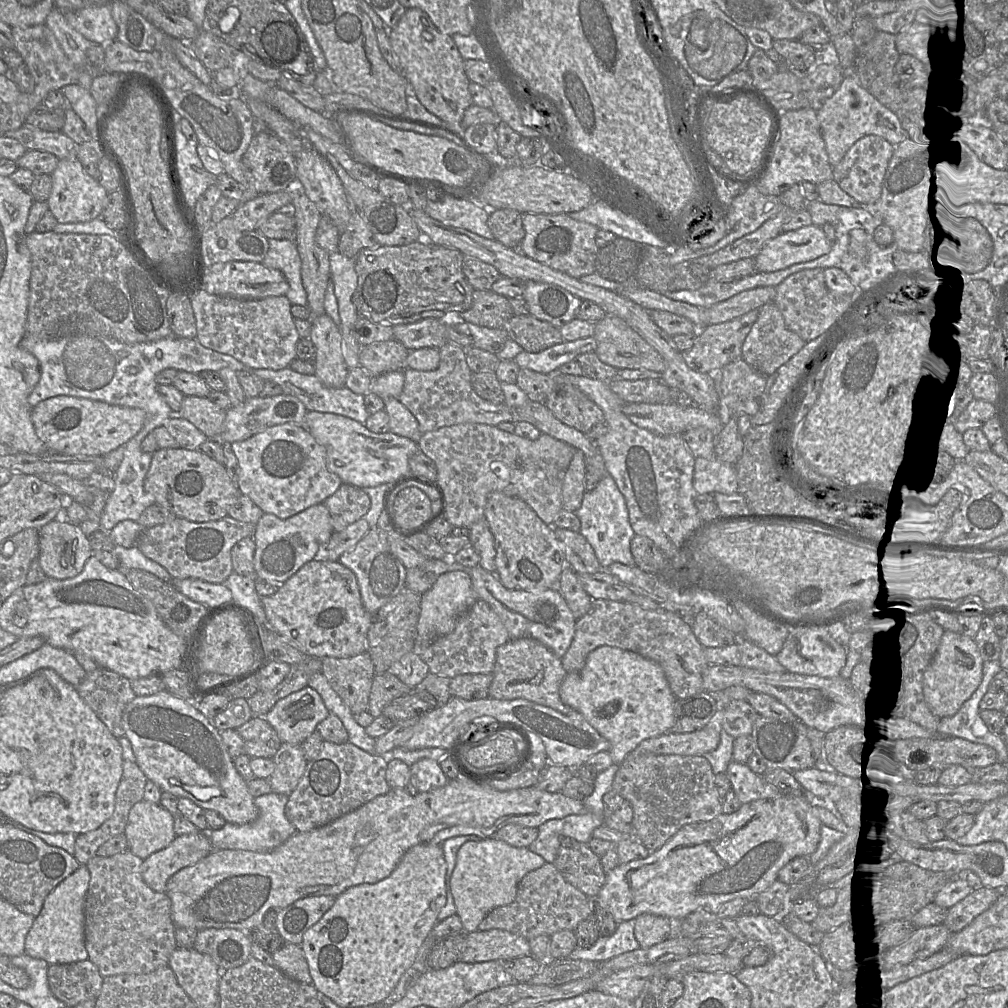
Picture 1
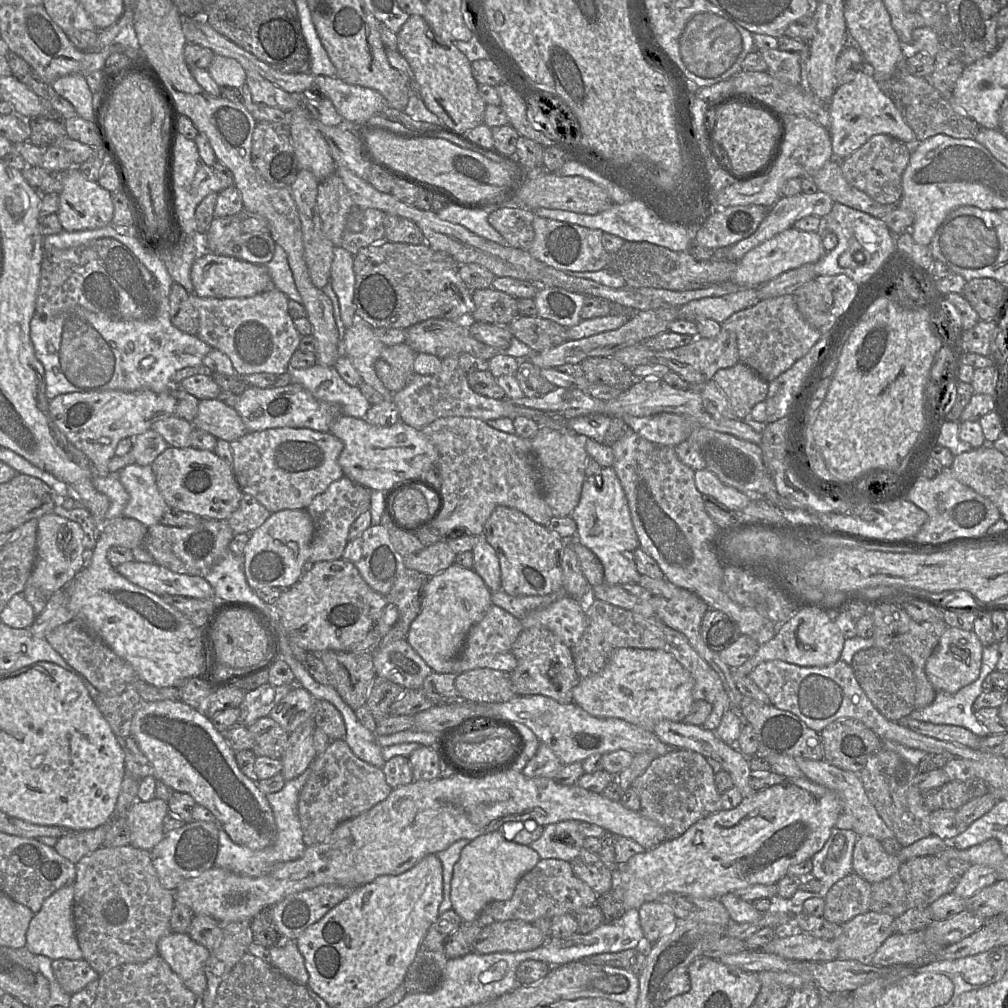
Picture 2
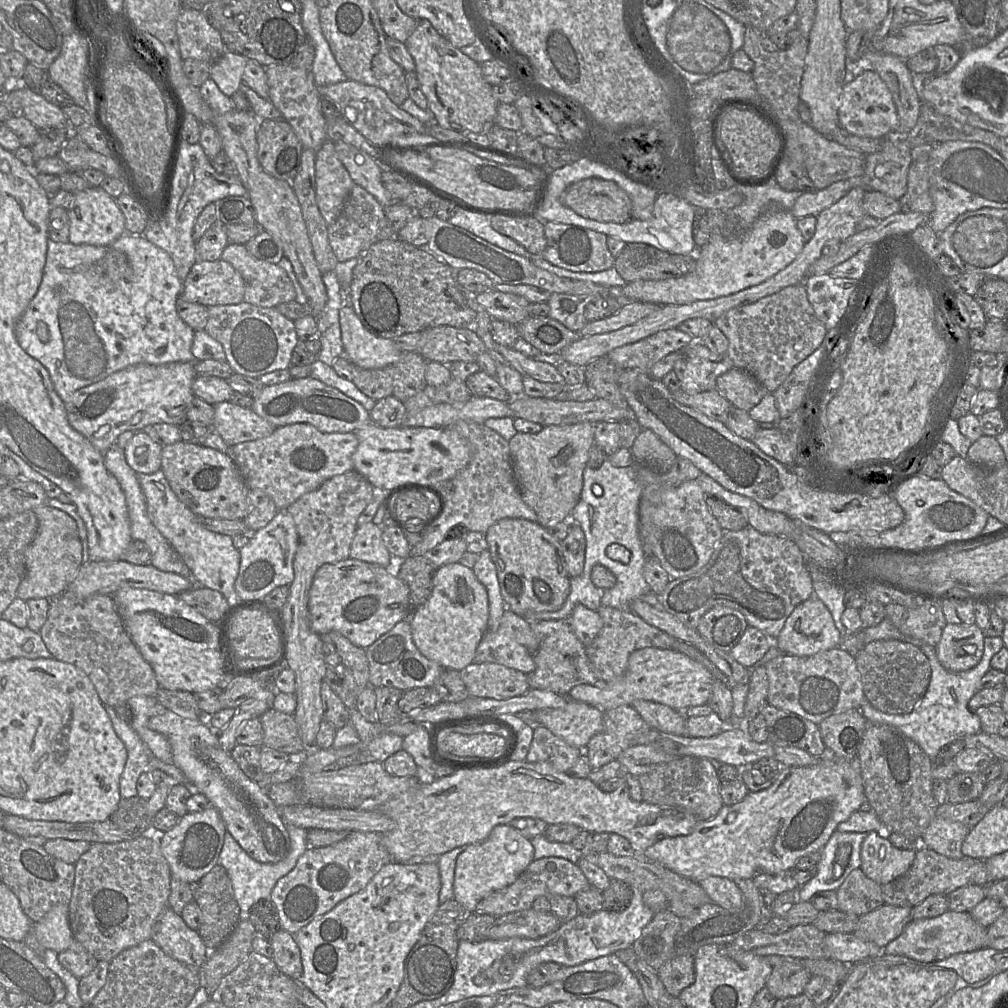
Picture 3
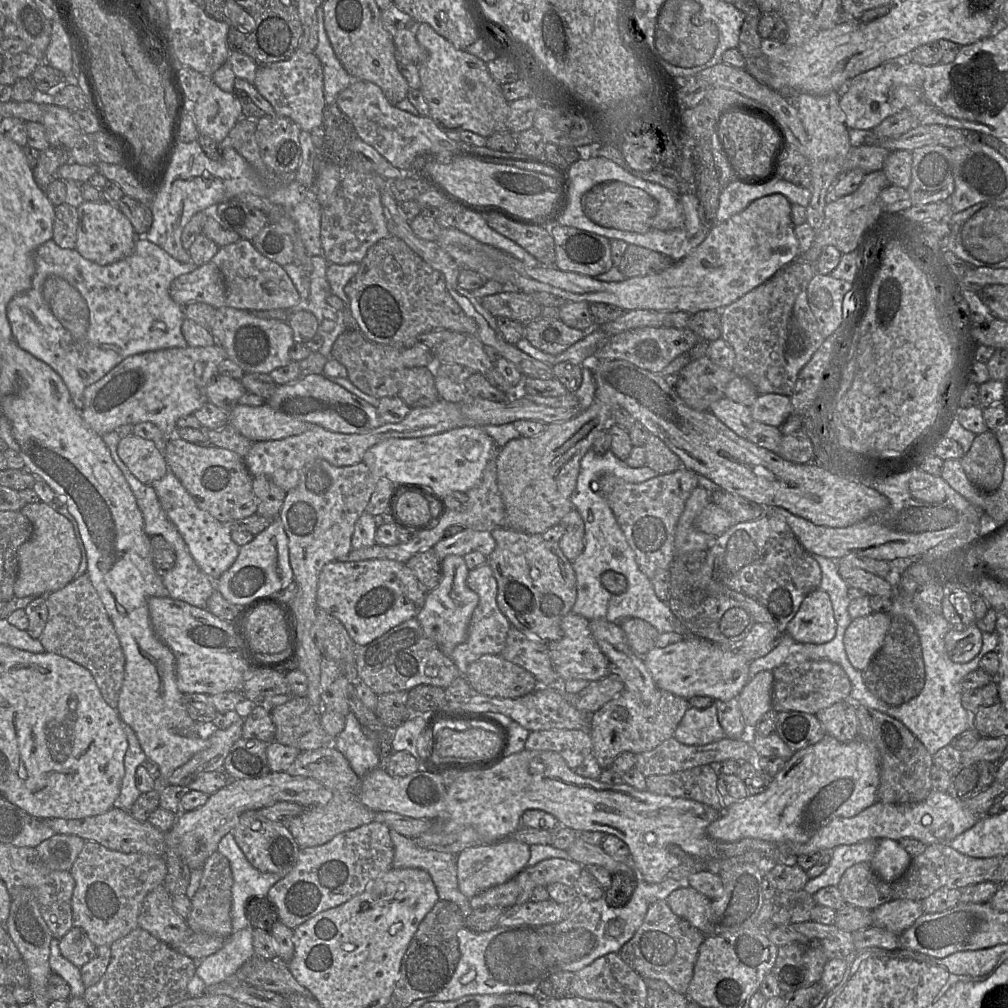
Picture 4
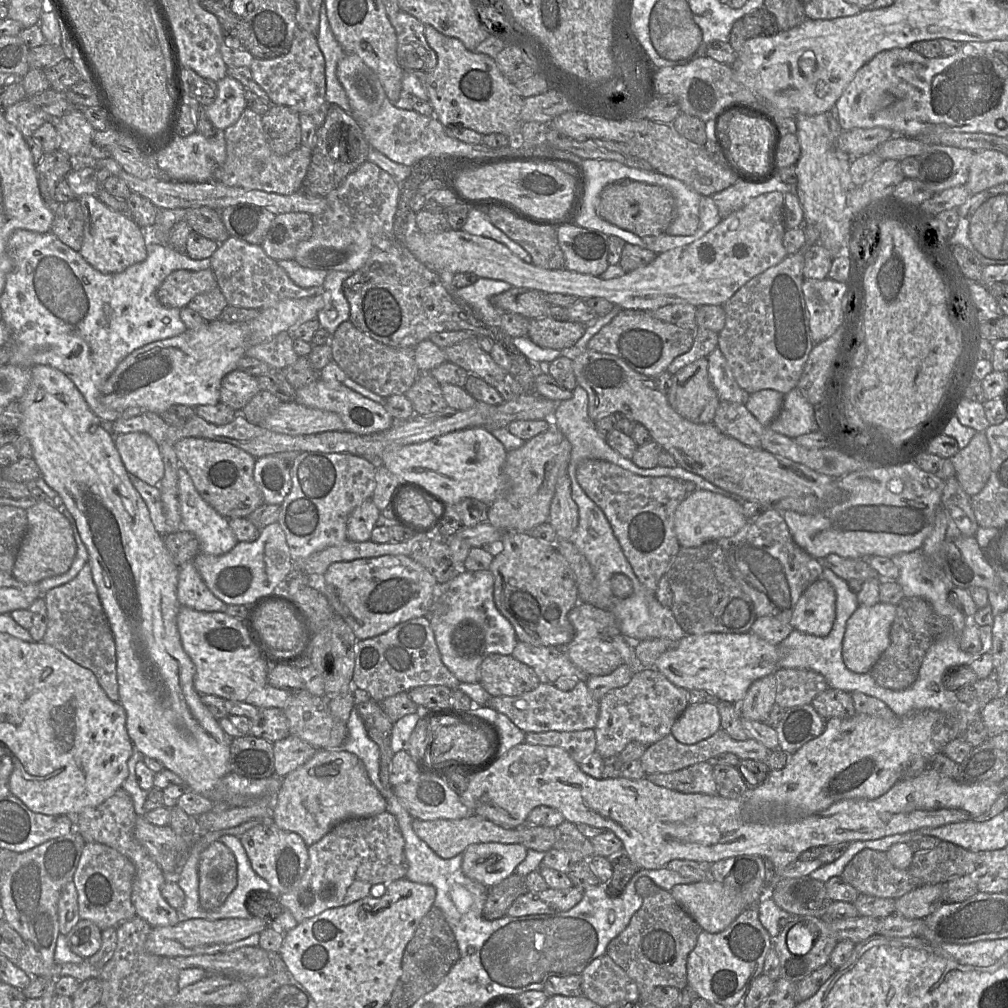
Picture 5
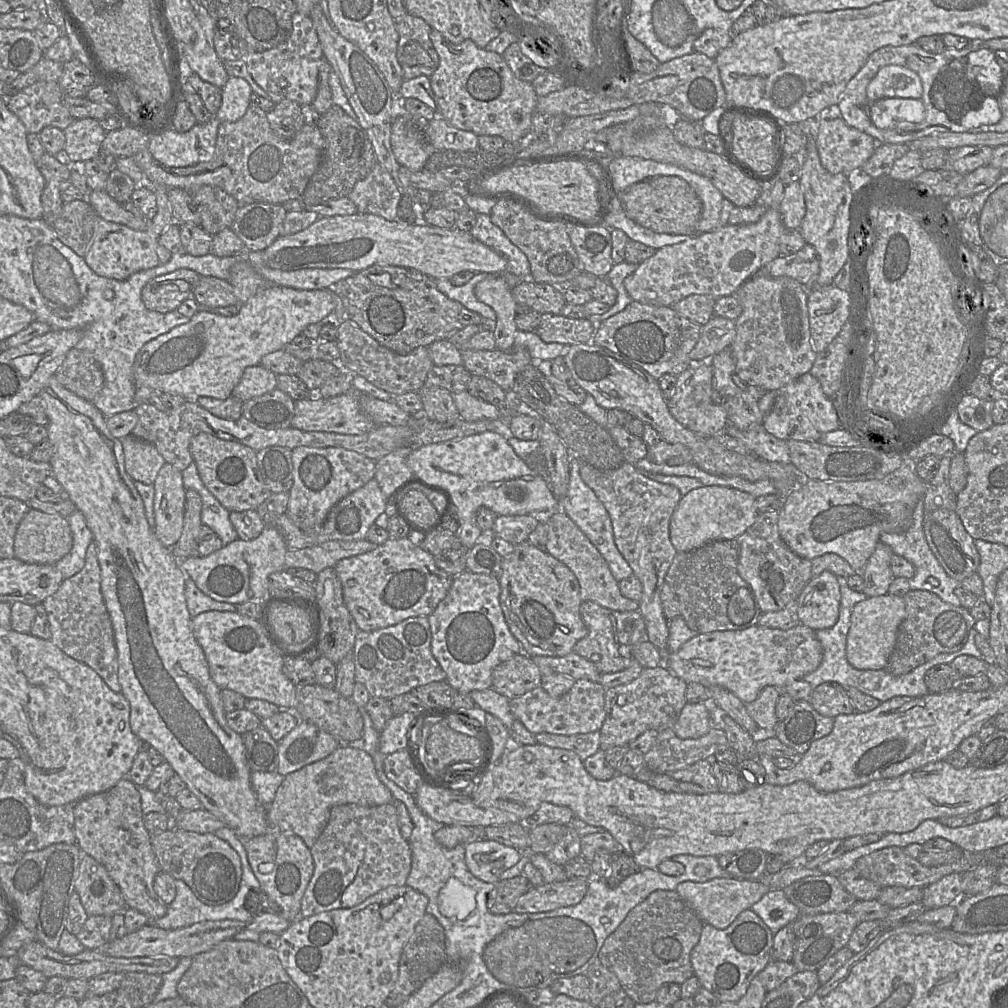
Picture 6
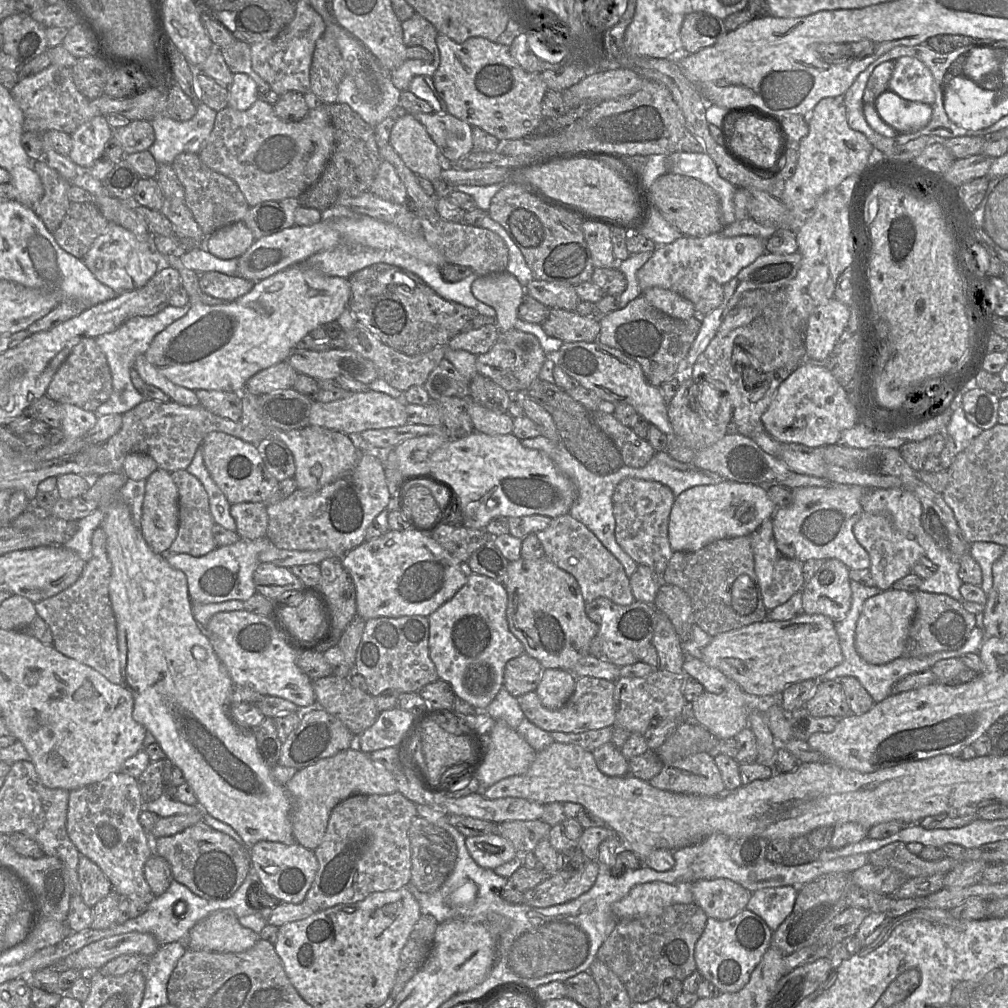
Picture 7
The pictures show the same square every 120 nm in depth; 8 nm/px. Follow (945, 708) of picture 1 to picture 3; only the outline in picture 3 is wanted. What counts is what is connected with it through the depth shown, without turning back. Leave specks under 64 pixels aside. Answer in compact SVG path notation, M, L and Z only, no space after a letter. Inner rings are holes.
M947 623L936 646L937 658L951 672L967 671L980 662L984 638L976 623L967 627Z

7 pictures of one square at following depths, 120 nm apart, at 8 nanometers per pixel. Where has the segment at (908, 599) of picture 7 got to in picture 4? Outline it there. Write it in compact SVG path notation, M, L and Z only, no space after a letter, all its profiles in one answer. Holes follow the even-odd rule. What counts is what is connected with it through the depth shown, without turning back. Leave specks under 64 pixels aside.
M874 613L852 619L844 633L844 648L851 666L864 671L882 647L892 617Z

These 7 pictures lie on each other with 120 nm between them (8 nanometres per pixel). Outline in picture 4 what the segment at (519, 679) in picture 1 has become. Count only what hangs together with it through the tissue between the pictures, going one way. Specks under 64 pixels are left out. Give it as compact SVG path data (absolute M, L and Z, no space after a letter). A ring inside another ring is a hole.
M571 611L561 620L560 626L563 636L559 640L546 643L548 644L552 666L561 683L575 679L595 681L608 676L613 671L609 659L592 635L589 619Z

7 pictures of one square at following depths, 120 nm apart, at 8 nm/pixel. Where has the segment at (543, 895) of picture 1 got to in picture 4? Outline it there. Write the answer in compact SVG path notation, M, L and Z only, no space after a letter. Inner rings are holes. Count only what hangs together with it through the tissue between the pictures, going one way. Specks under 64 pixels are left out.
M550 858L538 862L534 866L526 867L509 881L491 887L470 899L472 909L482 906L499 906L509 908L514 905L523 904L530 900L533 890L538 886L546 887L549 884L561 883L569 887L573 887L579 878L583 866L572 859L565 860L562 858Z

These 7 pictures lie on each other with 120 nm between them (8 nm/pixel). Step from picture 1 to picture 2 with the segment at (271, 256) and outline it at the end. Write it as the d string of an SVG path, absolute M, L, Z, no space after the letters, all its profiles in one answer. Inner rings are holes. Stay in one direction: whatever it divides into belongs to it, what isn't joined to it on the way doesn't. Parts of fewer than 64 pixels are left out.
M276 244L272 260L265 265L267 273L270 275L275 289L284 293L289 300L302 303L302 297L299 294L292 271L288 264L288 258L285 250Z

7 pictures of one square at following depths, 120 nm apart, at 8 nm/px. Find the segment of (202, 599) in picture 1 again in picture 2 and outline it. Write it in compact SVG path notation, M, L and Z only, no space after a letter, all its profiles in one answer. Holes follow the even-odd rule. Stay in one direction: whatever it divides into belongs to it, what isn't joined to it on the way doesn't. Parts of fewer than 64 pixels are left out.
M137 561L123 563L115 567L115 569L133 584L160 596L181 595L184 597L197 599L213 599L216 601L216 603L221 601L216 600L214 588L204 577L201 576L179 574L156 563L145 563Z

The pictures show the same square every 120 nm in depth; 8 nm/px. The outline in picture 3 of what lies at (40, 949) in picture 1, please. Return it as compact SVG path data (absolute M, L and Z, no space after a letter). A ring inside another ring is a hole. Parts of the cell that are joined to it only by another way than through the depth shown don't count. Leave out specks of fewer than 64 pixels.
M58 904L38 922L33 923L33 934L42 949L60 953L74 941L69 922L69 905Z

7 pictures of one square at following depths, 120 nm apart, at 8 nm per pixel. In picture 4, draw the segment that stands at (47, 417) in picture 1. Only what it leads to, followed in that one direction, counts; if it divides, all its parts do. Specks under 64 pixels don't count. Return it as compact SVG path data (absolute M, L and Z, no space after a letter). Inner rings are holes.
M217 343L208 347L187 346L129 356L84 390L81 416L100 436L123 425L152 422L162 431L167 443L176 433L177 421L208 402L207 385L218 374L218 365L226 358L226 351Z

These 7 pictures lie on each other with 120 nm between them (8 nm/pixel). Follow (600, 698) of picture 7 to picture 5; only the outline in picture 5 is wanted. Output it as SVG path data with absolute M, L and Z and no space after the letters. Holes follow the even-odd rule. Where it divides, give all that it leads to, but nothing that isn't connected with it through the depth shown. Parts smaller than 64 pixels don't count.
M578 681L569 691L540 682L535 689L518 696L491 696L486 705L506 715L525 733L594 729L599 715L599 700L592 696L585 681Z

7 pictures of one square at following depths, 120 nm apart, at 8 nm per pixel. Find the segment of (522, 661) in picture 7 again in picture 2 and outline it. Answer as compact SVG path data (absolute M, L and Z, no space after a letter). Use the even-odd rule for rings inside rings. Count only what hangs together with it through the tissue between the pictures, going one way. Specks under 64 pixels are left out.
M477 668L458 674L455 687L460 700L469 702L507 702L516 695L511 687L510 673L492 668Z

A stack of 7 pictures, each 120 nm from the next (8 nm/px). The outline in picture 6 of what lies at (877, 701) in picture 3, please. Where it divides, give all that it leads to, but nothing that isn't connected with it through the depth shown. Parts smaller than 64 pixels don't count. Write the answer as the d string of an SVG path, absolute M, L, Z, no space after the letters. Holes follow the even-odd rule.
M910 590L903 596L906 615L897 632L896 643L884 668L893 675L906 674L941 653L959 651L968 634L975 630L976 620L964 607L956 607L926 590Z

